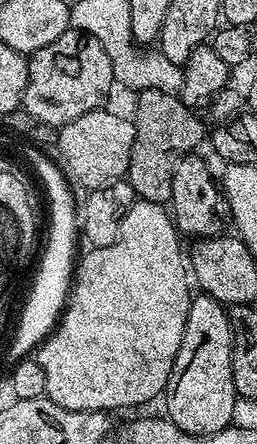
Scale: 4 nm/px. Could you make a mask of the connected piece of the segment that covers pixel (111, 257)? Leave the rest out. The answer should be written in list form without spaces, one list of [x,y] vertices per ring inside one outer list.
[[[136,199],[121,223],[119,238],[109,247],[92,248],[87,251],[91,253],[85,254],[84,257],[82,254],[73,273],[73,284],[69,290],[66,306],[55,328],[43,338],[37,349],[37,360],[41,363],[41,371],[45,371],[45,387],[47,388],[45,396],[53,403],[57,403],[57,407],[86,413],[131,409],[134,405],[143,405],[146,401],[153,400],[158,393],[160,396],[166,390],[167,380],[173,371],[173,363],[177,359],[177,351],[181,347],[181,339],[185,335],[185,319],[189,319],[189,307],[193,296],[193,285],[189,280],[189,265],[185,260],[185,249],[179,246],[179,241],[181,242],[181,234],[175,227],[172,214],[163,205]]]

